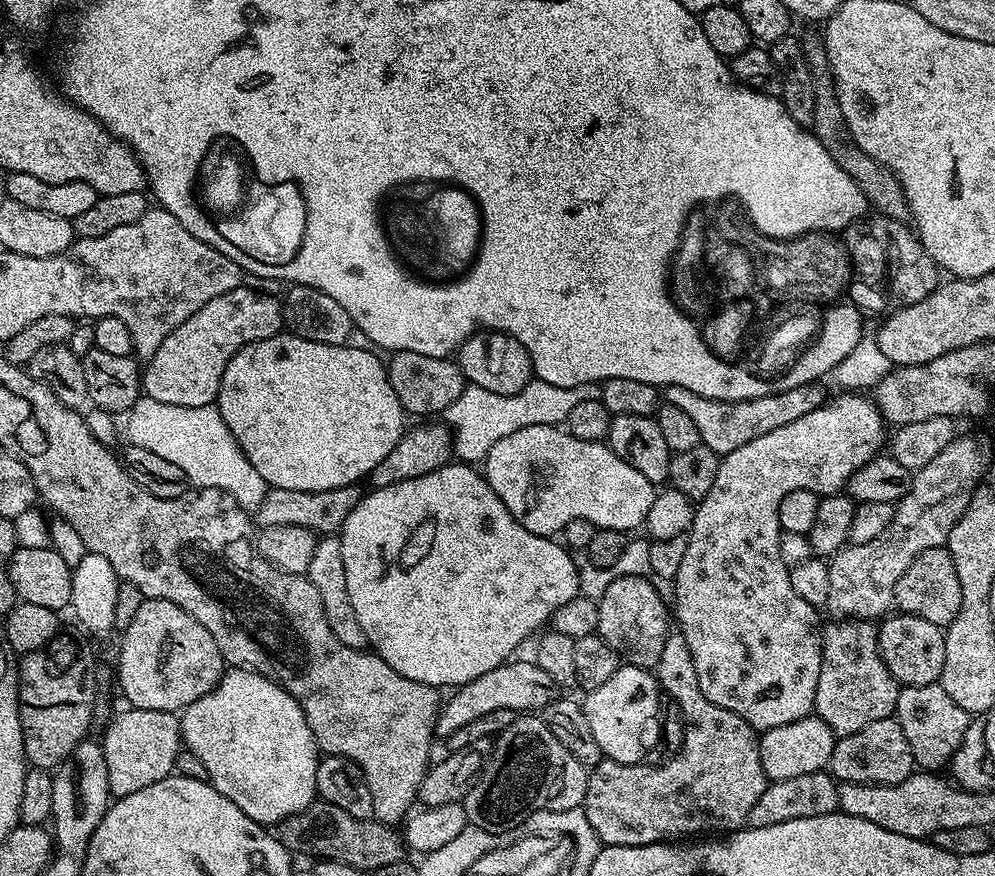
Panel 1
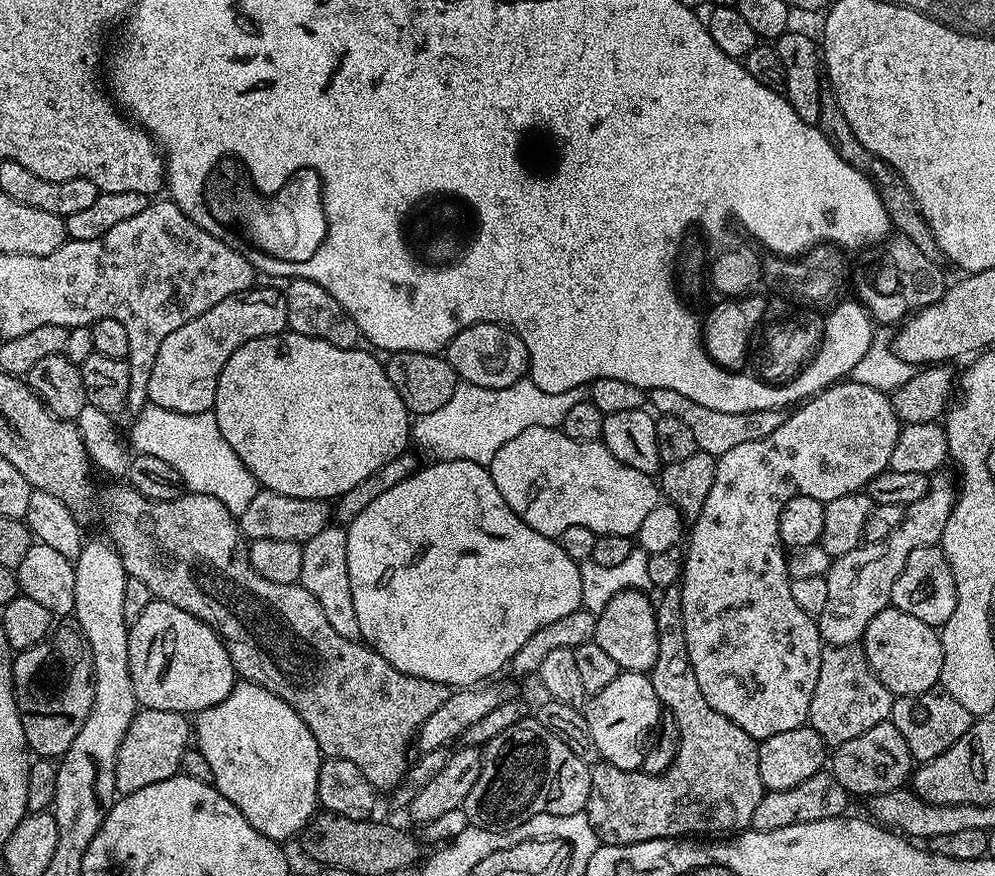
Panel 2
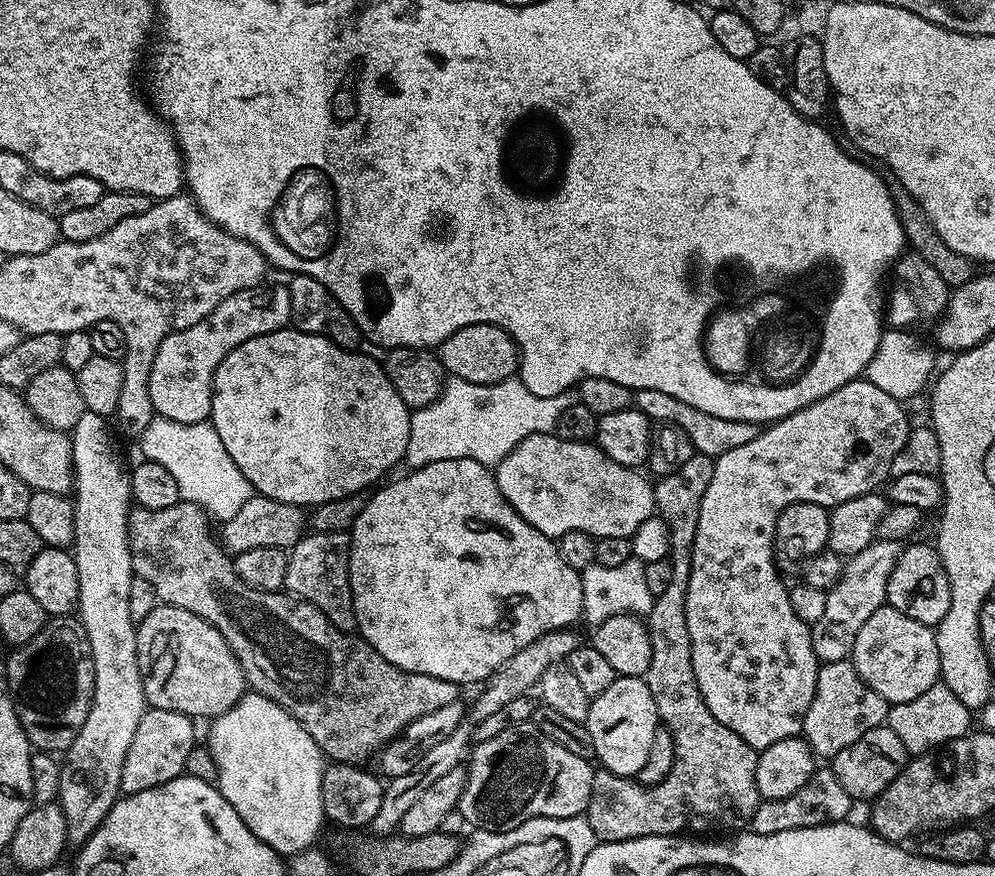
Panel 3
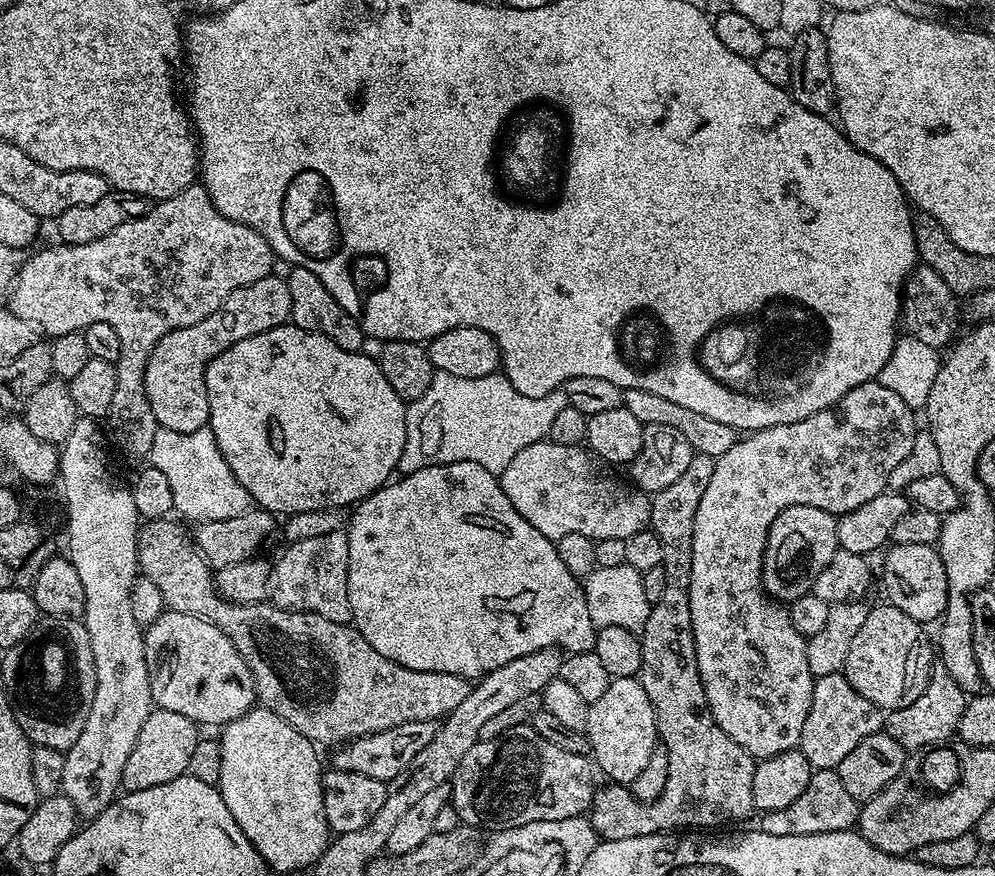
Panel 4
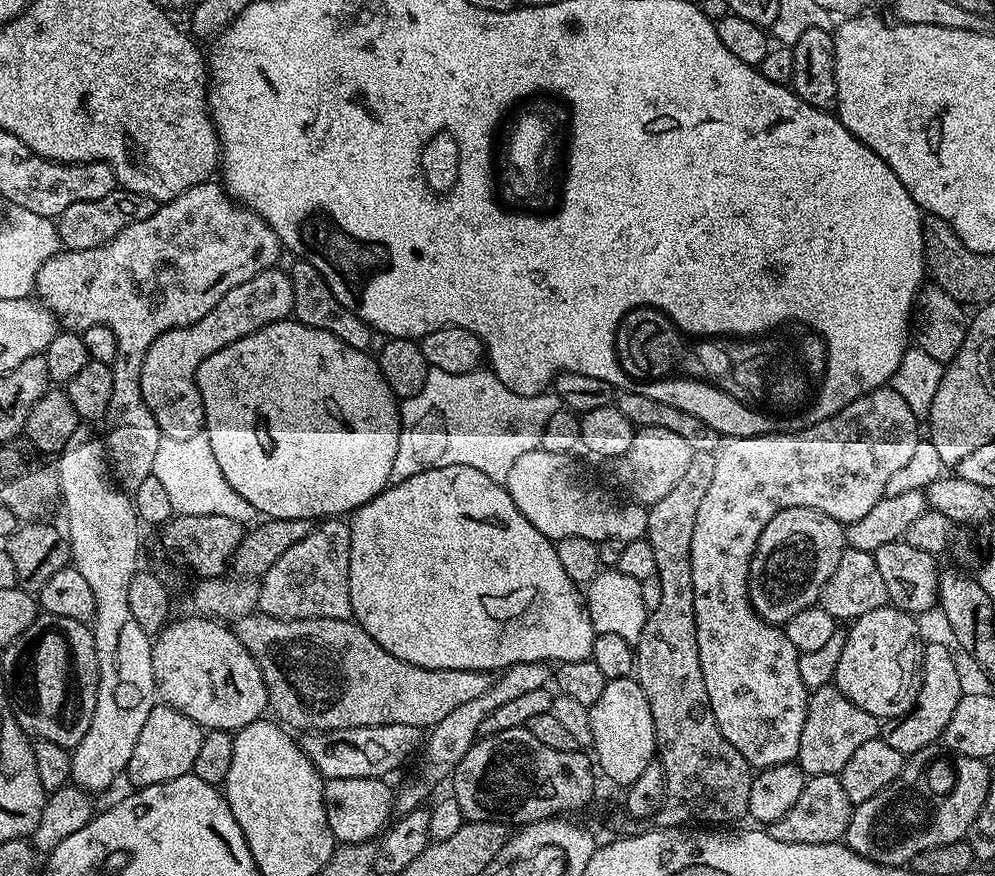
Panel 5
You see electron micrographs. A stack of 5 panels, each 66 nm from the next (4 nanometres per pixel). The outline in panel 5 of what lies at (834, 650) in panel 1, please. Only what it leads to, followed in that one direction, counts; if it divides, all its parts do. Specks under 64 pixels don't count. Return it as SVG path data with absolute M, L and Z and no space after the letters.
M835 686L815 689L809 695L806 710L806 726L802 726L802 742L798 746L796 760L805 777L822 774L837 775L850 762L858 746L877 739L882 722L874 714L866 714L850 698L846 698Z

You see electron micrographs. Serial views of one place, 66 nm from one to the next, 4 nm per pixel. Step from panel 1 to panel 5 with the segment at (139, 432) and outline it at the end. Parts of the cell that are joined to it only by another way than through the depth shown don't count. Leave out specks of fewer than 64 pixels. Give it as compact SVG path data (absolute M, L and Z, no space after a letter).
M201 434L194 438L163 437L158 454L154 454L152 475L162 482L162 487L170 497L172 511L177 516L222 514L222 518L230 518L243 525L257 519L254 506L250 506L250 502L246 502L246 498L242 498L242 494L238 494L238 490L234 490L226 478L222 478L222 469L214 459L214 450L210 450L207 435Z

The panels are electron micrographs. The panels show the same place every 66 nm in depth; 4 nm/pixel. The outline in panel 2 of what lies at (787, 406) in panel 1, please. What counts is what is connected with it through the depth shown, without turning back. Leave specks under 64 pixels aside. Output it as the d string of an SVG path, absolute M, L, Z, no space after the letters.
M679 387L668 390L647 389L646 400L653 413L686 422L686 426L690 426L690 431L694 433L697 449L717 458L726 454L726 450L734 450L734 446L740 445L741 442L758 442L758 438L774 434L774 430L782 426L785 417L785 413L779 408L746 414L722 414L722 410L706 410L706 406L698 406L698 402L682 394Z

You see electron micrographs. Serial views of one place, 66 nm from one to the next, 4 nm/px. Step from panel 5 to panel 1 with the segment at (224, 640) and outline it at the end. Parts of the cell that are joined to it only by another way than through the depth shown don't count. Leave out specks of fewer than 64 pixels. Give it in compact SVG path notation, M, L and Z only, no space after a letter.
M144 599L138 614L130 621L130 626L119 637L120 657L116 660L116 676L120 679L120 692L128 699L127 703L142 710L175 712L189 708L198 698L210 694L226 671L218 642L202 622L194 622L186 610L174 606L174 602Z

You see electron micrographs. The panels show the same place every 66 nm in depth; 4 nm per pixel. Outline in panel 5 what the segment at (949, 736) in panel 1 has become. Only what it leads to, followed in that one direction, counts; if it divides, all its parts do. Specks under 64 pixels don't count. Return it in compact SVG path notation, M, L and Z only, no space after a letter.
M925 643L922 662L924 665L915 704L905 716L883 721L879 734L879 739L884 740L886 746L894 746L894 750L898 750L906 758L913 752L933 747L943 737L954 714L954 706L958 706L962 695L960 672L956 669L956 664L952 661L952 652L946 645Z

